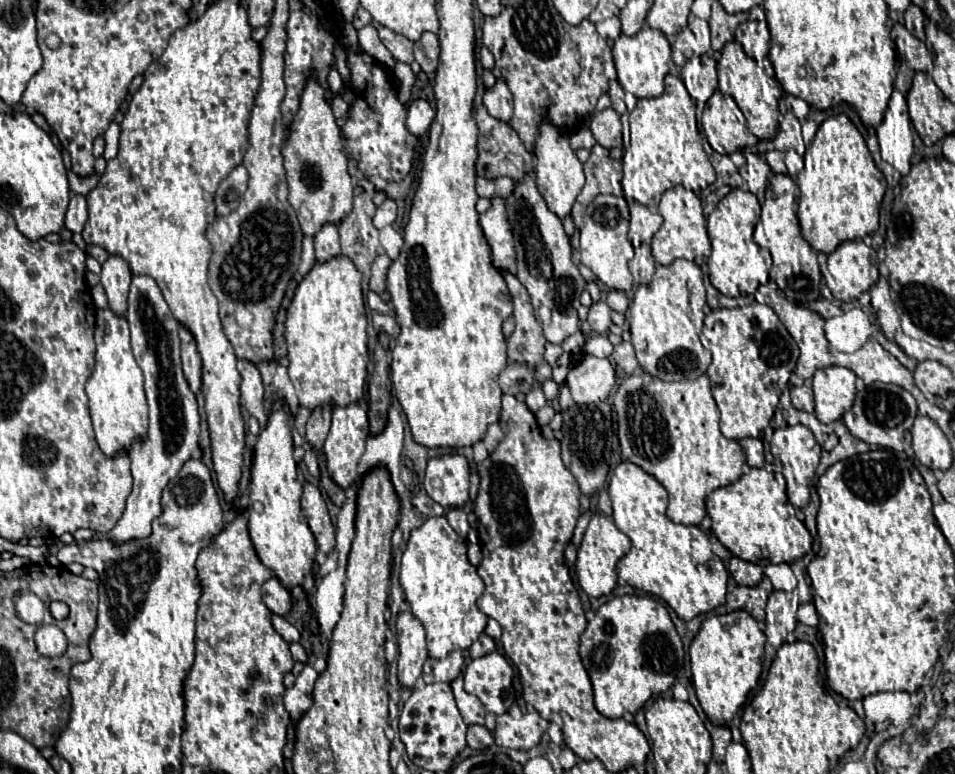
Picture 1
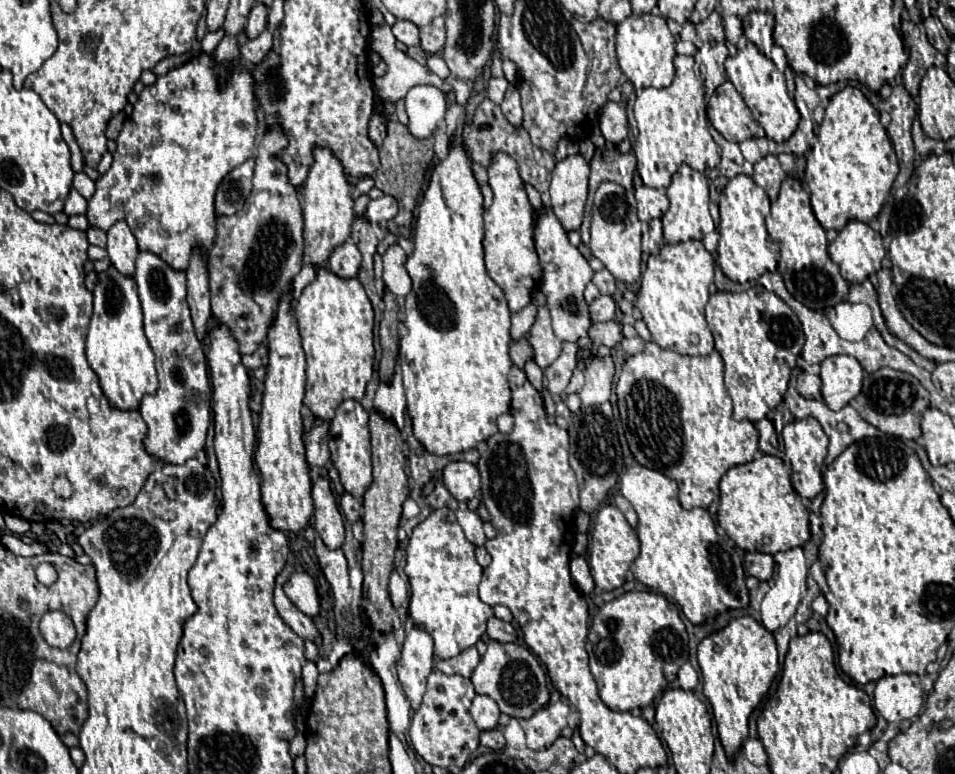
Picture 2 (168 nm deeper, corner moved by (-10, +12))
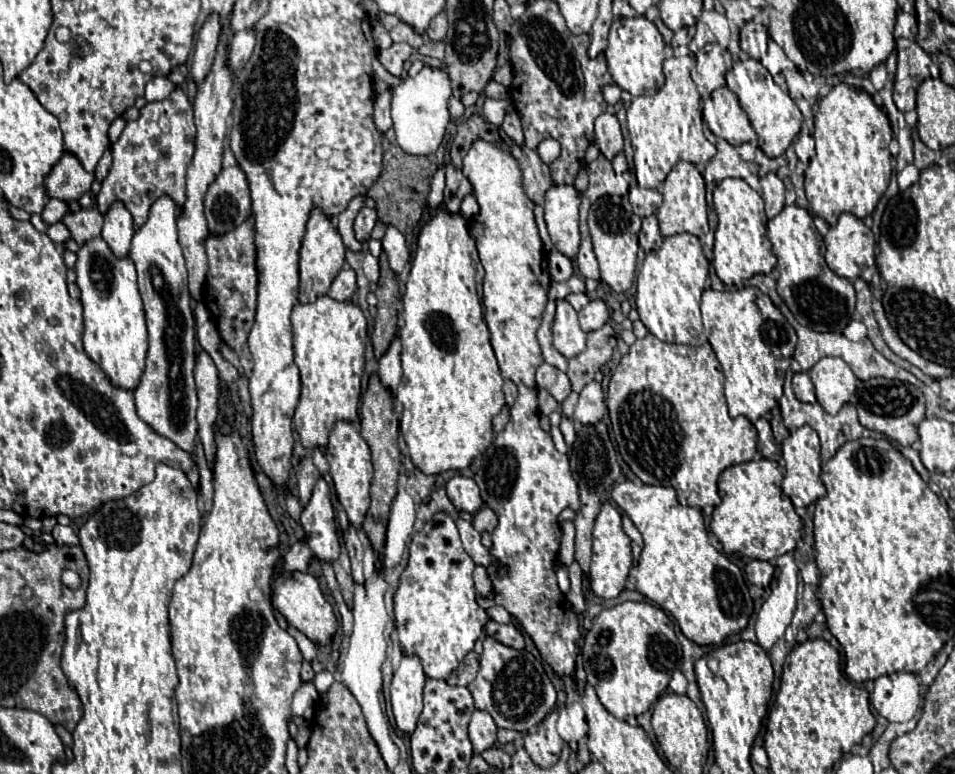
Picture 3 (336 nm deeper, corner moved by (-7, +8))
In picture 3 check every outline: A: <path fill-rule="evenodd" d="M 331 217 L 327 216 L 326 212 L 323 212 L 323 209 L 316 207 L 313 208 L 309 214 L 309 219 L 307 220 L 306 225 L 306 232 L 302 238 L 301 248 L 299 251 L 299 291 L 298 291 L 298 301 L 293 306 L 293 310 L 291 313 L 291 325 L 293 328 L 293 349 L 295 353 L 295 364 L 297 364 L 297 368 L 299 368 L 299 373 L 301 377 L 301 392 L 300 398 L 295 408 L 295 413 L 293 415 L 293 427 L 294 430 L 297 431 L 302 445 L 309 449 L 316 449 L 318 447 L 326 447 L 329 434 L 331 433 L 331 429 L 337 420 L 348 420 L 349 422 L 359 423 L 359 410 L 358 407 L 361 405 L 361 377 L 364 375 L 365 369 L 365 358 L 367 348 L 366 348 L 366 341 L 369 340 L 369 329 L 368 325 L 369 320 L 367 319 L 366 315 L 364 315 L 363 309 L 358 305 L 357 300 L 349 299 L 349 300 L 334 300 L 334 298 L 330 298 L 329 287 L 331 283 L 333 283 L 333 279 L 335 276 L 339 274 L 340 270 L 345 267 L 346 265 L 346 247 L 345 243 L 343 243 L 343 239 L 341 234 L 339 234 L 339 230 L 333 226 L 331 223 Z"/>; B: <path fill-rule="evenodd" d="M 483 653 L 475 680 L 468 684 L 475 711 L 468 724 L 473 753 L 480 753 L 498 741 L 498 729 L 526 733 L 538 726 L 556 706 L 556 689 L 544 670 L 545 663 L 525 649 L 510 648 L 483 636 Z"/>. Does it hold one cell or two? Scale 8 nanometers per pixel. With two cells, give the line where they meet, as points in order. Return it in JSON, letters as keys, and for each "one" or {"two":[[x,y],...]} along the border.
{"A":{"two":[[327,294],[322,293],[311,301],[298,301]]},"B":{"two":[[475,709],[484,709],[498,728]]}}

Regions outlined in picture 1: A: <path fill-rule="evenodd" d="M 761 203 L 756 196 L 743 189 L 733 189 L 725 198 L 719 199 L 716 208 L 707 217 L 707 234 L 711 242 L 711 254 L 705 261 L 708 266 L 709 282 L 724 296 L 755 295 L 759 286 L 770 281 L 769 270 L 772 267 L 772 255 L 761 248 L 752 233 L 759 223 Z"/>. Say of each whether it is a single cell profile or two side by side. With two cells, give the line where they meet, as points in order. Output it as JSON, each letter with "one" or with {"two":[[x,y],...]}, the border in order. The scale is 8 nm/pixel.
{"A":"one"}

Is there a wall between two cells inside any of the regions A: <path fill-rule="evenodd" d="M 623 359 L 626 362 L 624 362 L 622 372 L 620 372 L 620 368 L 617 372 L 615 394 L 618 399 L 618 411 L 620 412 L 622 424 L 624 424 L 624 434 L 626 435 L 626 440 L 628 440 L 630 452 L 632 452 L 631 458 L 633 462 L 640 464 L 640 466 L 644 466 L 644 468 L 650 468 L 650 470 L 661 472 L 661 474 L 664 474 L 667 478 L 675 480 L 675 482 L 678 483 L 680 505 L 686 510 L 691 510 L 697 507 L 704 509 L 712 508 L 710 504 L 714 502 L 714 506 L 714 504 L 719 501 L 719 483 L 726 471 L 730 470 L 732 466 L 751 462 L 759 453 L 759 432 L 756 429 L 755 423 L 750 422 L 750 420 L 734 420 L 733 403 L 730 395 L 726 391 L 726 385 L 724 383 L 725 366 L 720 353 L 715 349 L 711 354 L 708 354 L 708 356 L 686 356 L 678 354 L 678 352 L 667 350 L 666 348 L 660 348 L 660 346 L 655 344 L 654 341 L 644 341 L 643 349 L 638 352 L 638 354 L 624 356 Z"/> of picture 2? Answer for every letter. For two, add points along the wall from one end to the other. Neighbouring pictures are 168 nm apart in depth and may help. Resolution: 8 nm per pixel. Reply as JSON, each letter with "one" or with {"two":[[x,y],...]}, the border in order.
{"A":"one"}

